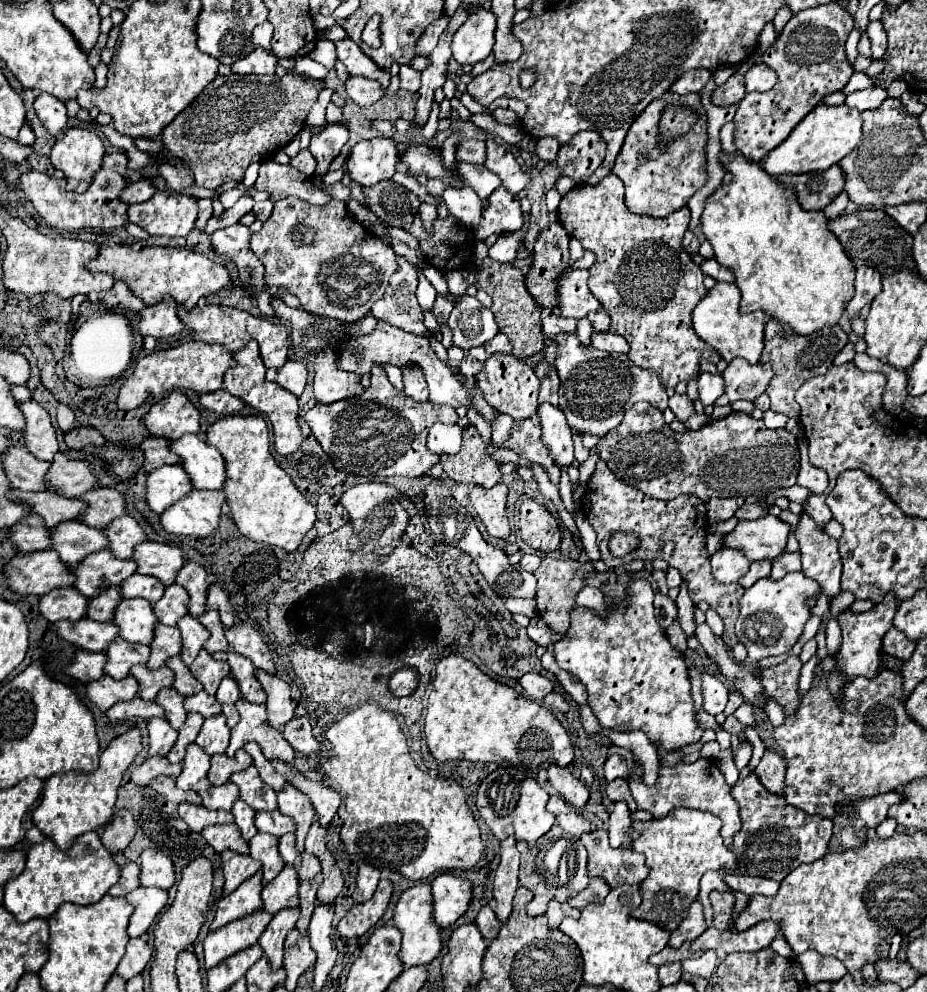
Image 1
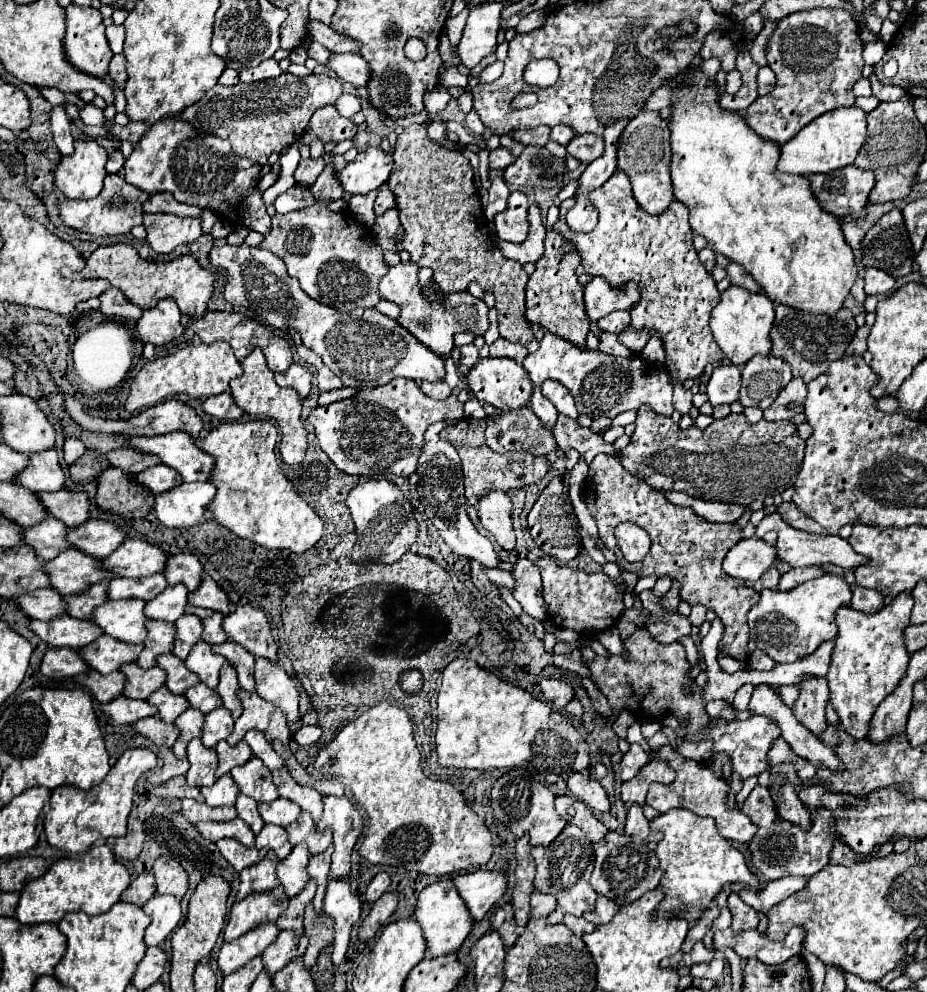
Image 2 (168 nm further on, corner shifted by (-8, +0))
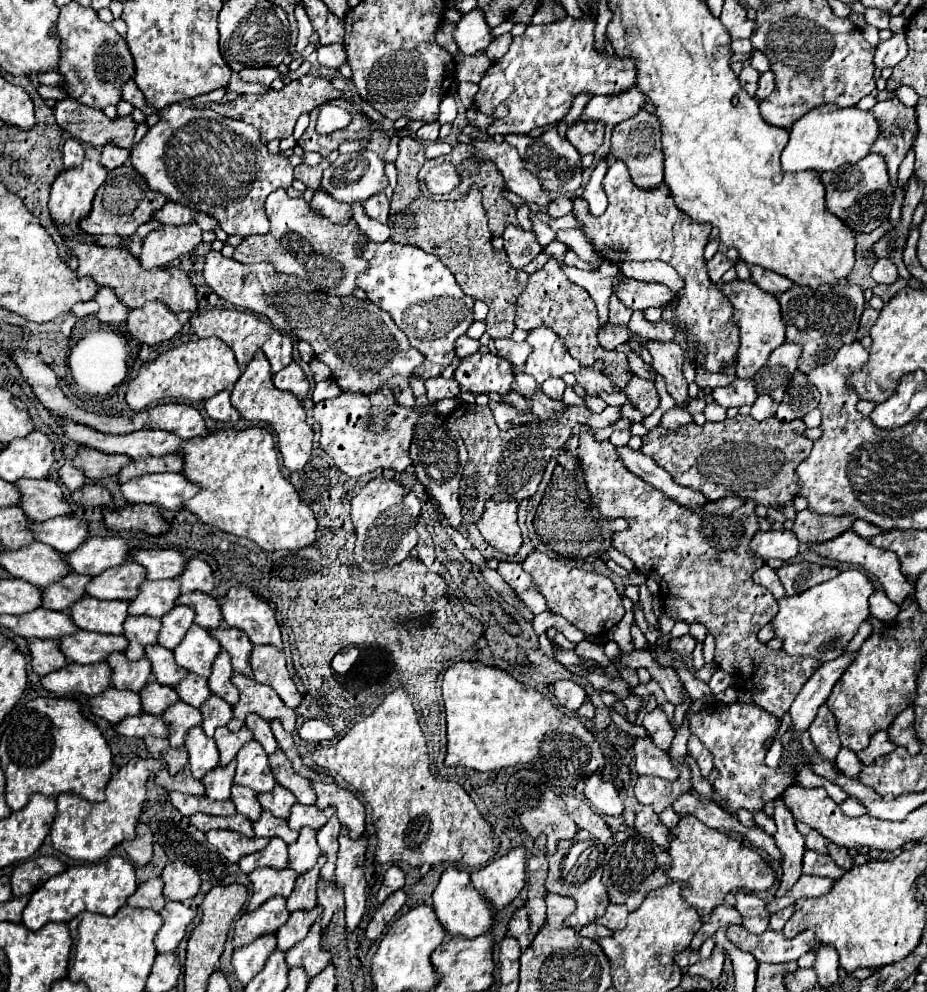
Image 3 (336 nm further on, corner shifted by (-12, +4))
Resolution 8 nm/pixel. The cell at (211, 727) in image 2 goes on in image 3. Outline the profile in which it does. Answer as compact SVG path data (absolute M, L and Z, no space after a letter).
M212 695L200 707L200 711L202 711L202 717L204 717L202 729L208 737L214 737L214 729L216 727L226 727L228 721L232 719L232 707L224 699L220 699L218 695Z

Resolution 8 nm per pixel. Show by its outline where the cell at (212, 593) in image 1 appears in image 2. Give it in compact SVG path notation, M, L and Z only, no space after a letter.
M204 575L198 589L188 593L188 603L196 605L196 607L220 611L222 615L230 613L230 601L228 601L226 593L220 591L220 587L216 585L216 581L212 581L210 575Z

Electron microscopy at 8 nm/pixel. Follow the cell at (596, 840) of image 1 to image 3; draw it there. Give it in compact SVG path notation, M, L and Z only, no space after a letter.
M634 829L616 833L614 835L614 845L608 847L606 851L606 861L602 869L602 881L608 889L608 899L610 903L624 903L628 911L634 911L640 907L644 897L652 889L660 889L668 883L668 869L670 869L672 859L668 857L666 849L656 845L650 835L634 833Z

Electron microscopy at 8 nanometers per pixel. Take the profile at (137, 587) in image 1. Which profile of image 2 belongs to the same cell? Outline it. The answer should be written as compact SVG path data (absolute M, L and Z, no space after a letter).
M156 573L152 577L140 577L140 579L112 579L106 595L108 599L142 599L150 601L156 597L156 593L166 589L166 581L162 573Z

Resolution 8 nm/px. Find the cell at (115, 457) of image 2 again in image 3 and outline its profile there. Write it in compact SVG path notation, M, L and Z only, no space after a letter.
M82 447L80 453L74 457L74 465L84 469L84 475L90 481L102 481L106 477L118 475L120 469L130 465L128 455L110 455L110 453L100 453L98 449L88 449Z

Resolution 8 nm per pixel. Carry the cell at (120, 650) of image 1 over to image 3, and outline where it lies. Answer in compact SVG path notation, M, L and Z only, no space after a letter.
M82 629L72 637L60 639L60 649L66 655L66 659L80 665L106 661L110 653L124 651L126 647L128 647L128 639L124 635L112 637L112 635L102 635L102 633L82 631Z

